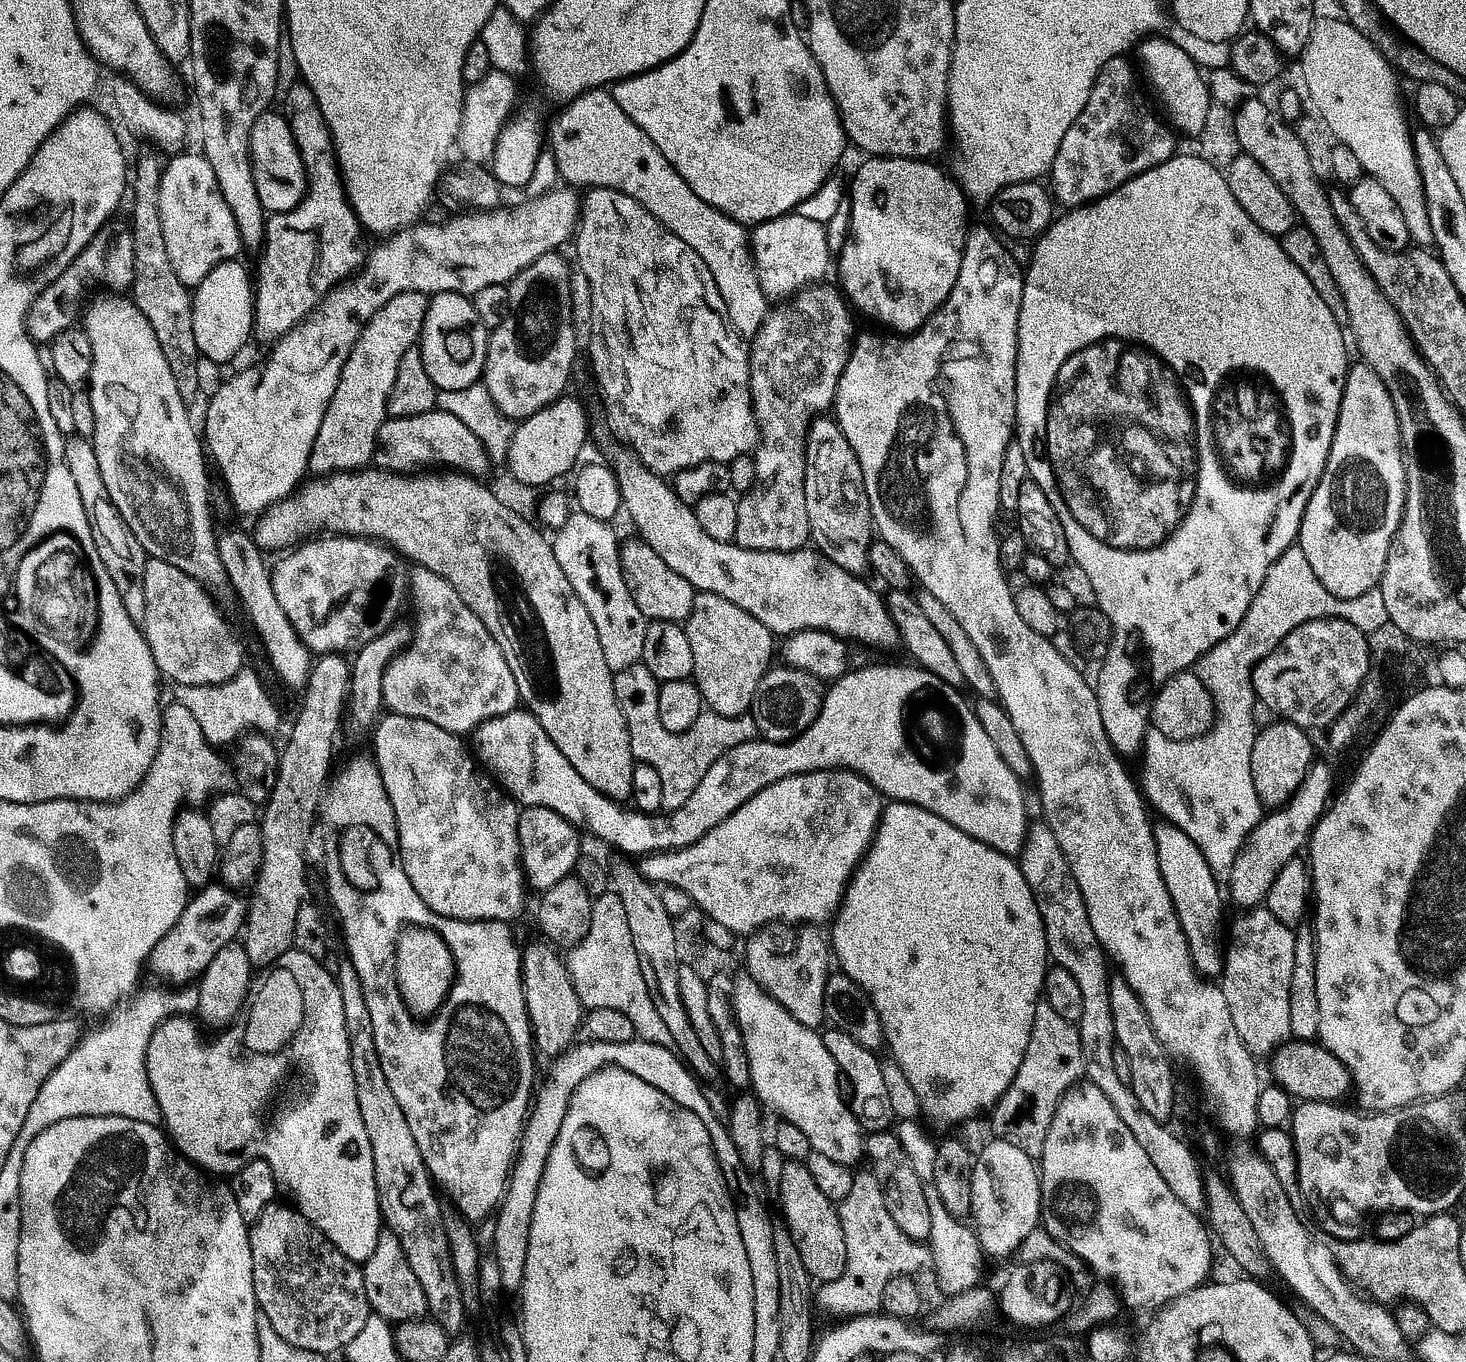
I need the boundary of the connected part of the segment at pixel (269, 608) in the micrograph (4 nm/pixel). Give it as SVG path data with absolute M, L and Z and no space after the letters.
M220 530L216 537L216 549L222 559L223 568L228 571L229 585L234 588L259 633L273 670L288 687L297 692L303 691L308 685L312 653L298 638L297 631L278 603L277 595L274 594L271 569L264 560L263 549L251 533L246 534L240 530Z

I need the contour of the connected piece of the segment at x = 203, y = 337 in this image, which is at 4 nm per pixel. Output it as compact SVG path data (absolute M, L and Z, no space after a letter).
M235 260L219 265L204 282L195 289L192 302L194 338L205 361L228 364L253 339L255 322L254 280Z

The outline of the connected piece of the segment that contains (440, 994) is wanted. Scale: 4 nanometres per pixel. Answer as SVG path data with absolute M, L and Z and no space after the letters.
M412 926L402 932L397 946L397 980L404 1003L413 1014L432 1016L445 1006L456 978L456 960L439 931Z

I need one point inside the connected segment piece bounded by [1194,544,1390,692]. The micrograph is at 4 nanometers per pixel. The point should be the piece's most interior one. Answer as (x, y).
(1292, 596)

